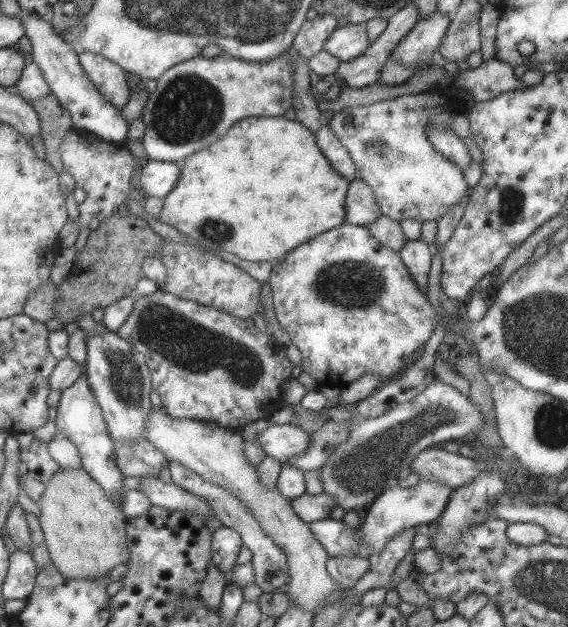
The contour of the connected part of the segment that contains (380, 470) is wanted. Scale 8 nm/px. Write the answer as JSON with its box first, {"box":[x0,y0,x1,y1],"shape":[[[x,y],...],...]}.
{"box":[317,379,483,511],"shape":[[[435,379],[413,398],[386,410],[378,417],[352,424],[348,439],[338,443],[326,461],[317,469],[322,492],[333,497],[335,505],[362,511],[396,479],[404,480],[414,456],[434,443],[454,441],[477,434],[483,415],[474,404],[454,387]]]}

